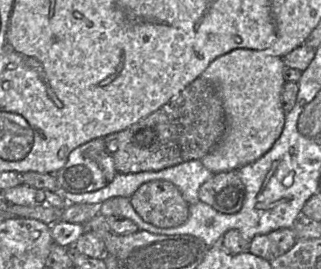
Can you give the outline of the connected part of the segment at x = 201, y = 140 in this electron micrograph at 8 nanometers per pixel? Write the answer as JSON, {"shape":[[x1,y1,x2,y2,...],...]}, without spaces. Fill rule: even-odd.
{"shape":[[197,78,155,112,128,128,104,138,118,173,159,171,193,159,201,160,222,139,226,117,216,87]]}

